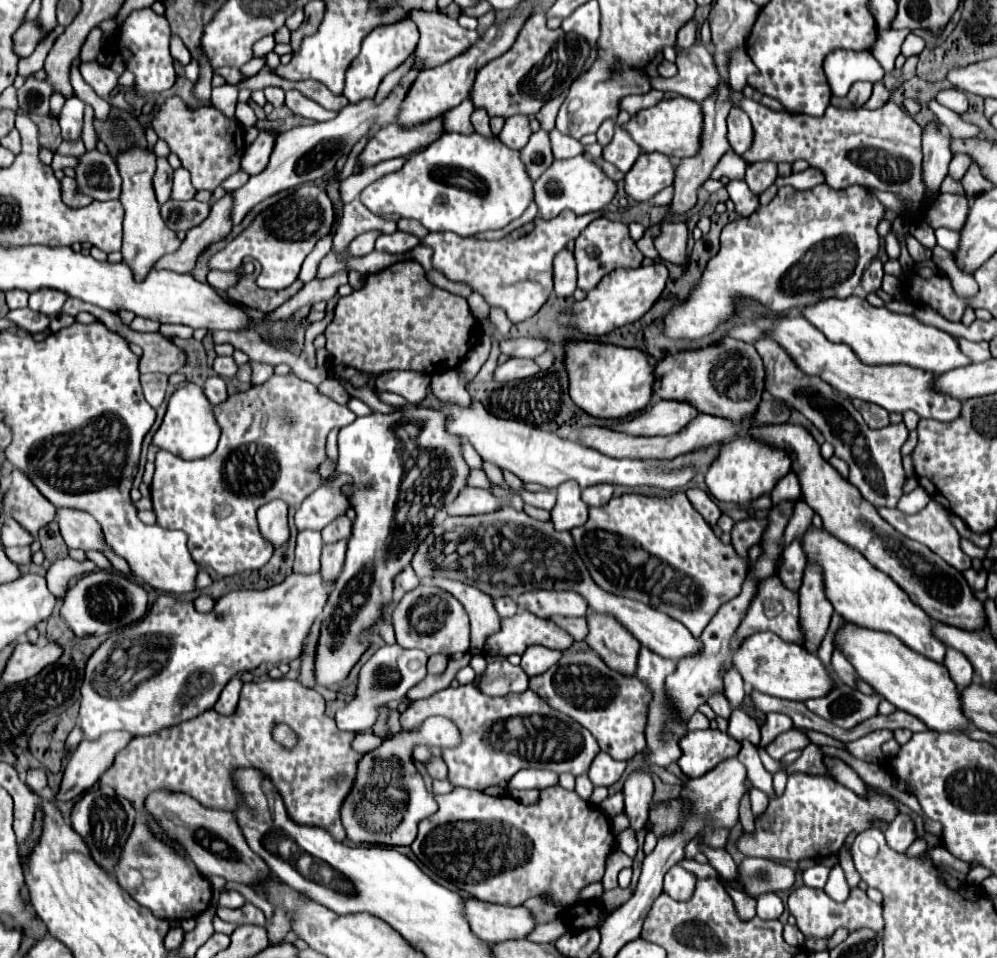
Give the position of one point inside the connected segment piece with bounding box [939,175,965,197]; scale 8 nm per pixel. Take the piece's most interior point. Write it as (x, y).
(949, 185)

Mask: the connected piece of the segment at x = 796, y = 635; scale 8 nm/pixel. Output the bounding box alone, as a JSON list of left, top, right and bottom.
[729,575,805,657]

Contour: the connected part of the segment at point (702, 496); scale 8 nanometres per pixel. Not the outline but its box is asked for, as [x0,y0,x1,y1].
[687,489,721,525]

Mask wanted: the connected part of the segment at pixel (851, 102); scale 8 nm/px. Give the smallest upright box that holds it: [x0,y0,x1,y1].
[831,81,871,109]

